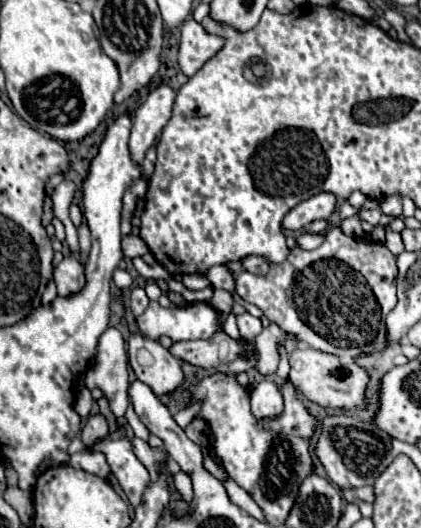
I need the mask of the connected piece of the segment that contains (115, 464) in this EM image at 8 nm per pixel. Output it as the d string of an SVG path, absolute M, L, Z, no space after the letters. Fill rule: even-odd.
M103 439L93 449L105 453L111 465L111 473L117 477L127 499L131 501L131 505L139 505L151 477L147 469L141 465L141 461L135 457L131 441L129 439L117 439L117 441Z

